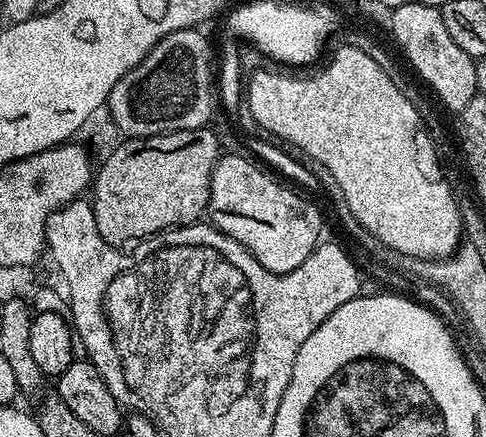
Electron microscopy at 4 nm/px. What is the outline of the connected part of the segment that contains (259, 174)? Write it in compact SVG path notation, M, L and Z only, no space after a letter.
M224 154L215 163L211 174L211 196L207 202L209 222L221 233L233 237L233 241L245 245L267 271L278 275L289 273L305 262L319 246L324 212L310 198L284 185L244 155Z

